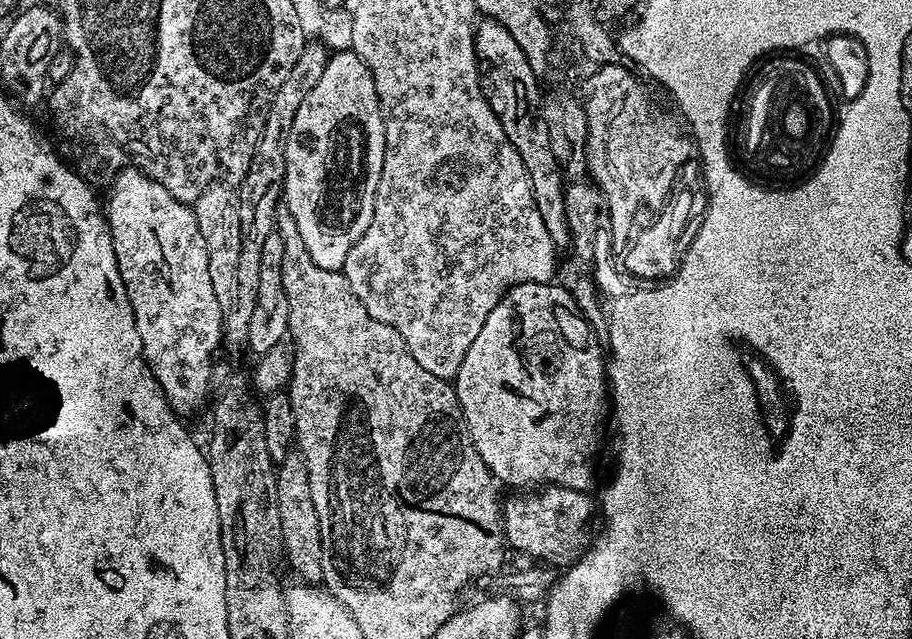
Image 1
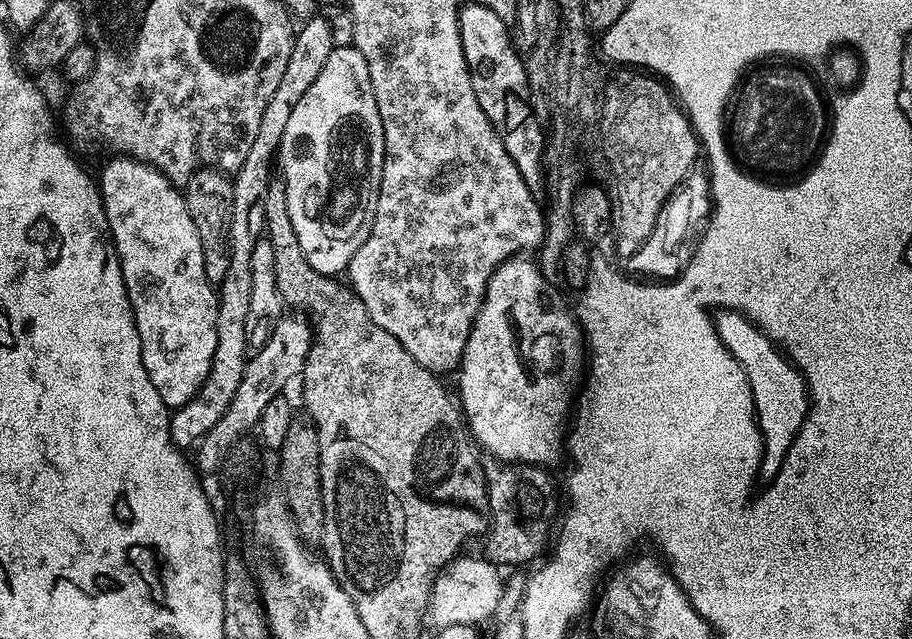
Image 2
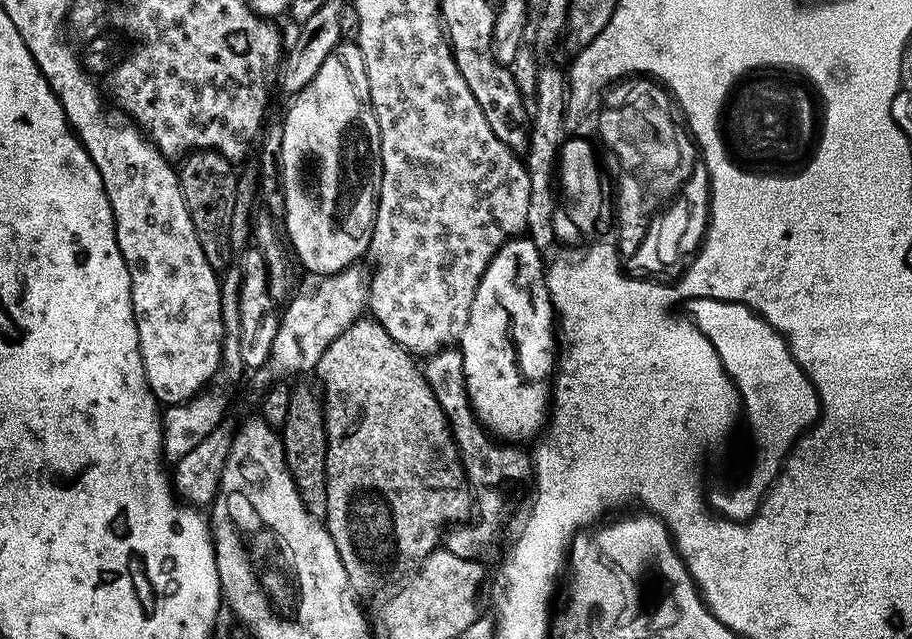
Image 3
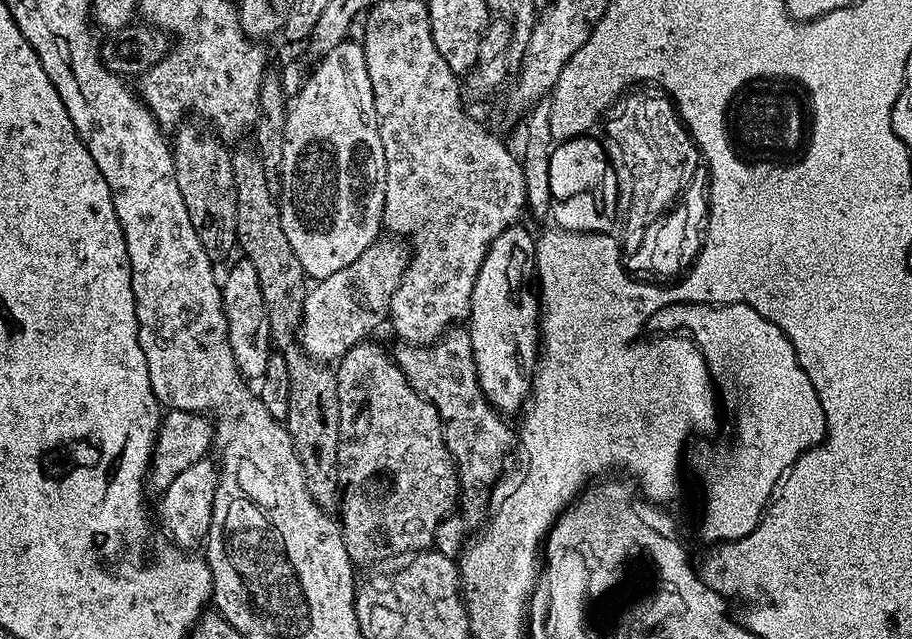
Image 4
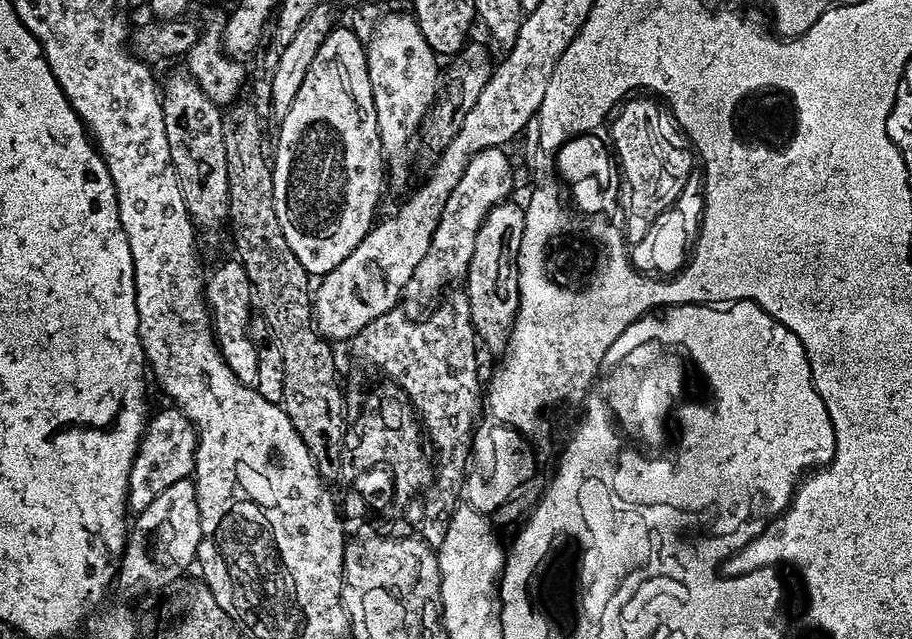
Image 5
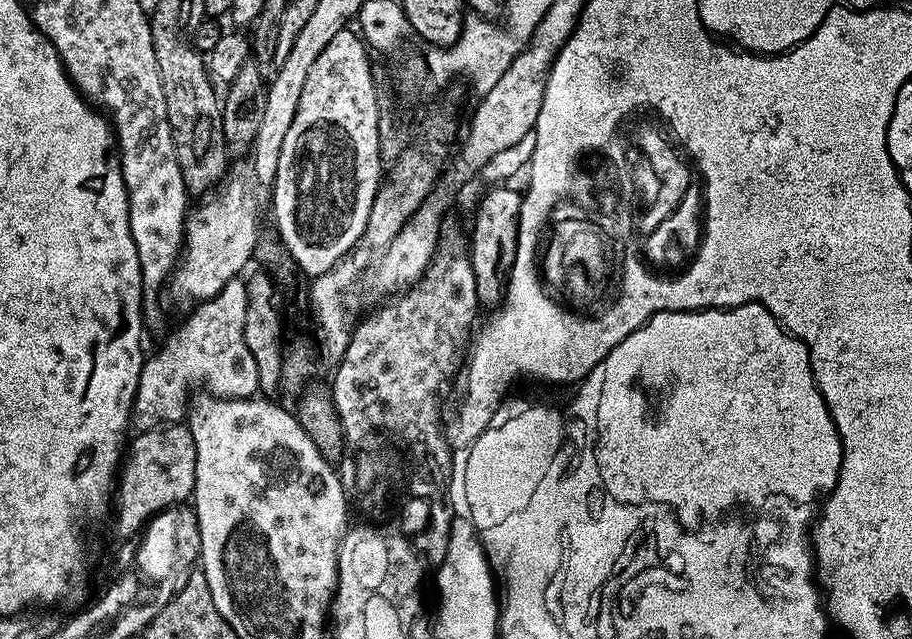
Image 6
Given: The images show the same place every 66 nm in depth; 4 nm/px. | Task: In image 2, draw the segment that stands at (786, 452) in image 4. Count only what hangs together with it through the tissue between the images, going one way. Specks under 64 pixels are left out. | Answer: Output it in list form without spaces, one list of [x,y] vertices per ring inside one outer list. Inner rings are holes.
[[[754,323],[748,328],[748,340],[752,340],[752,406],[756,408],[755,421],[764,424],[768,432],[768,460],[776,460],[784,452],[788,440],[795,442],[800,428],[808,419],[810,401],[805,377],[801,376],[791,359],[785,358],[775,344]]]

